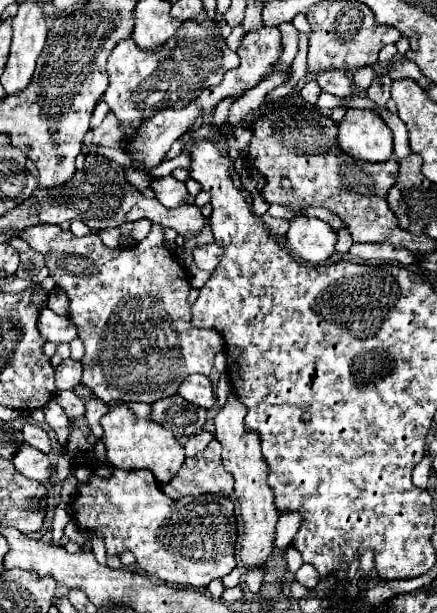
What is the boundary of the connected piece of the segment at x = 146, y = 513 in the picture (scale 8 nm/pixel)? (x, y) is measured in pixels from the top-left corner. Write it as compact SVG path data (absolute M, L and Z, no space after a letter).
M85 464L89 468L89 480L87 484L79 482L77 484L77 492L73 496L73 502L71 502L71 508L69 508L69 516L71 520L77 524L77 528L85 534L101 534L103 536L103 542L105 542L105 550L107 550L107 556L121 556L123 552L131 550L139 562L139 566L149 574L153 576L155 580L159 582L167 582L167 584L179 584L179 586L191 586L191 588L205 588L211 580L215 578L223 578L225 574L229 574L233 568L235 568L235 540L237 540L237 526L235 526L235 504L229 496L221 496L221 494L201 494L201 496L185 496L185 498L179 498L179 500L173 500L169 496L165 496L161 492L161 488L157 486L155 478L151 472L145 472L145 470L117 470L117 468L111 468L111 476L109 478L103 478L103 476L97 476L95 472L95 466L91 468L89 464Z

